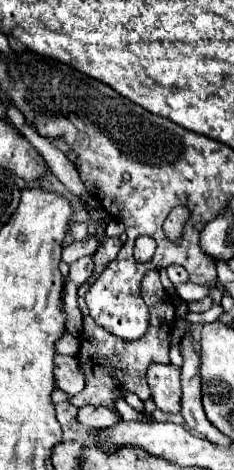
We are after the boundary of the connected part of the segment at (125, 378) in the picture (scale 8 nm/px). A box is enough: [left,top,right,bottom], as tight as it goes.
[68,236,176,412]

